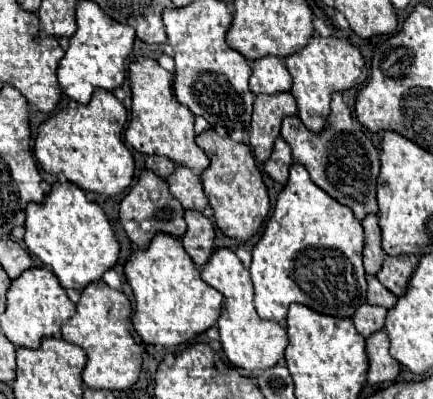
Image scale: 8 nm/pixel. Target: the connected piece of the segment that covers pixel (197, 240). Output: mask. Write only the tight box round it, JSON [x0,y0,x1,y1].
[181,210,215,266]

